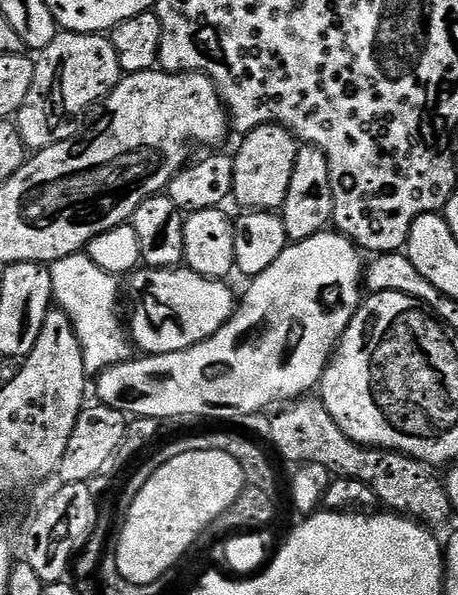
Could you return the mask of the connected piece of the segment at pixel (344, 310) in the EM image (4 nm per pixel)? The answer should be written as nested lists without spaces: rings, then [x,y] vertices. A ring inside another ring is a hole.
[[[322,232],[302,242],[286,245],[285,251],[279,256],[279,260],[275,260],[275,264],[271,264],[271,268],[267,268],[250,281],[253,283],[250,284],[249,291],[245,294],[245,299],[242,302],[240,299],[239,305],[227,320],[227,324],[223,328],[219,328],[219,332],[215,332],[212,338],[203,340],[199,344],[179,352],[134,356],[127,362],[120,362],[114,366],[107,367],[95,378],[95,382],[97,382],[96,401],[102,406],[110,406],[116,410],[122,410],[126,416],[132,416],[133,418],[151,418],[154,420],[189,417],[237,418],[240,414],[257,414],[260,410],[265,410],[268,406],[275,405],[276,402],[289,404],[302,396],[308,395],[312,391],[309,389],[312,386],[314,389],[320,383],[325,367],[329,365],[329,360],[333,356],[333,351],[336,350],[338,342],[345,335],[346,328],[348,328],[355,316],[357,307],[363,301],[363,293],[361,294],[361,290],[363,291],[363,262],[361,266],[361,258],[363,258],[362,251],[354,246],[351,239],[345,238],[342,234],[336,232]]]

